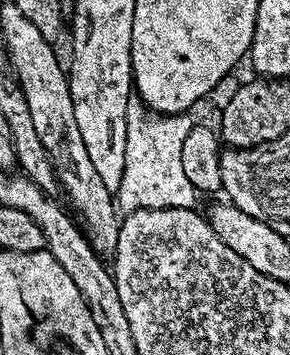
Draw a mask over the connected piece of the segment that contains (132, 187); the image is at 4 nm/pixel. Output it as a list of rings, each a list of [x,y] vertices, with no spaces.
[[[129,95],[126,103],[126,150],[125,168],[122,171],[122,182],[114,193],[117,210],[123,214],[156,208],[193,208],[198,198],[196,187],[187,180],[183,172],[182,150],[190,129],[196,125],[189,112],[174,115],[162,115],[145,106],[139,95]]]

